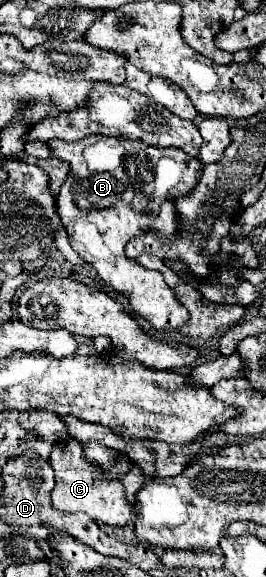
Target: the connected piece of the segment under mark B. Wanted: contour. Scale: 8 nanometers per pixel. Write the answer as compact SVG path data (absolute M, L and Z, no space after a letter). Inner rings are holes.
M87 136L77 142L63 142L63 140L49 140L51 156L67 160L71 164L71 172L61 186L61 192L57 196L57 212L61 220L65 222L65 230L69 234L69 242L73 250L89 262L99 278L109 284L117 294L125 296L129 300L131 310L149 322L151 330L163 334L163 332L177 332L187 324L189 312L179 300L175 300L175 290L169 288L163 280L163 274L157 270L143 268L137 260L127 258L125 244L139 236L143 230L149 228L149 224L157 218L159 206L167 198L179 198L189 194L197 182L199 182L199 168L201 162L197 158L187 156L183 150L177 148L153 148L139 140L127 140L127 138L109 138L109 136Z

